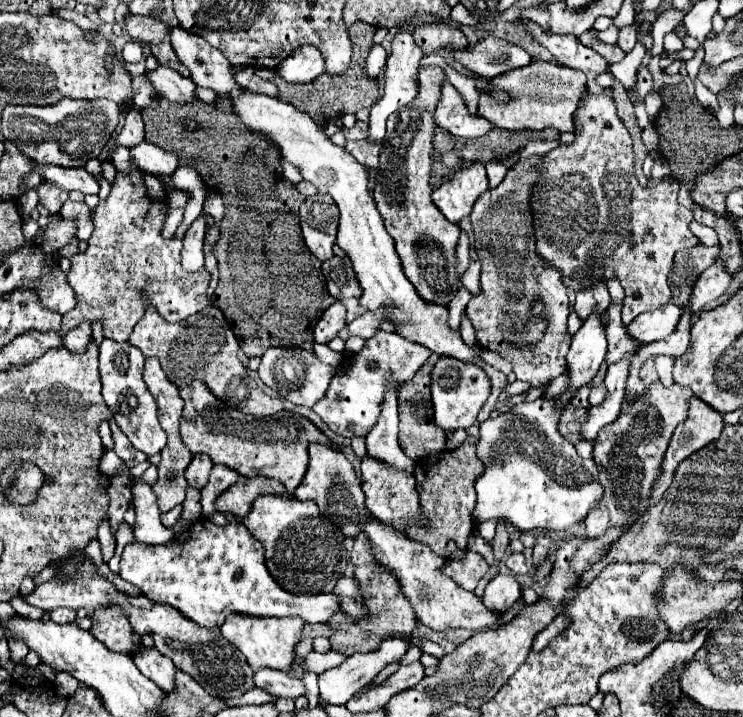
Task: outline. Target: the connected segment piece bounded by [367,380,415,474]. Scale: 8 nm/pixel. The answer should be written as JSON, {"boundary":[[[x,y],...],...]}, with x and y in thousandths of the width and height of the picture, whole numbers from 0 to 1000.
{"boundary":[[[524,530],[521,552],[515,558],[515,569],[510,586],[494,605],[494,636],[515,642],[532,653],[548,656],[556,661],[559,644],[545,636],[534,616],[534,541],[532,533]]]}

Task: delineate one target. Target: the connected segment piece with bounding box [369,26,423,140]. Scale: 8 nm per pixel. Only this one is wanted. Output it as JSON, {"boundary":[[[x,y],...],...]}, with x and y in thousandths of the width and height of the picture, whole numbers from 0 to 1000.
{"boundary":[[[548,36],[529,56],[526,78],[521,81],[515,134],[513,134],[513,139],[507,139],[502,145],[499,159],[497,159],[497,195],[515,195],[518,192],[518,170],[521,170],[521,165],[529,156],[534,156],[540,148],[550,145],[561,134],[561,123],[564,123],[564,117],[561,117],[561,100],[564,100],[564,84],[567,81],[569,81],[569,73],[556,59],[556,36]]]}

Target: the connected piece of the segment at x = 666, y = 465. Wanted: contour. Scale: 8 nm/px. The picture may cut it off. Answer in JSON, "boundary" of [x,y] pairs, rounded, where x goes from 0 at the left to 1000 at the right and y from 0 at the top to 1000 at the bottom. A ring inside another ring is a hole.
{"boundary":[[[933,552],[927,558],[927,580],[922,589],[917,589],[908,597],[903,619],[895,630],[895,642],[892,642],[892,653],[890,653],[892,661],[882,675],[876,703],[890,697],[892,686],[903,675],[906,658],[911,656],[914,644],[922,642],[925,636],[930,636],[935,628],[965,614],[970,600],[973,600],[973,577],[962,575],[962,569],[957,569],[954,563],[946,563],[946,558]]]}

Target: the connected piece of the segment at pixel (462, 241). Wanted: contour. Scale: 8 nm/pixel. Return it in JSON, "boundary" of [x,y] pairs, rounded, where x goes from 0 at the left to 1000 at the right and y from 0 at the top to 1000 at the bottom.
{"boundary":[[[620,324],[618,329],[618,340],[615,340],[615,349],[612,349],[612,368],[615,381],[624,381],[634,365],[631,360],[631,332],[626,324]]]}

